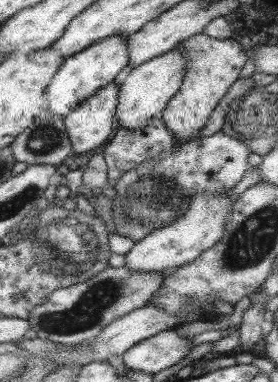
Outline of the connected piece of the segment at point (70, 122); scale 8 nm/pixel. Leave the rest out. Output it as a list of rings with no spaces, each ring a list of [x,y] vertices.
[[[120,84],[105,85],[92,97],[86,97],[78,109],[65,116],[66,133],[74,153],[84,153],[106,143],[114,129],[114,111],[118,107],[120,91]]]

